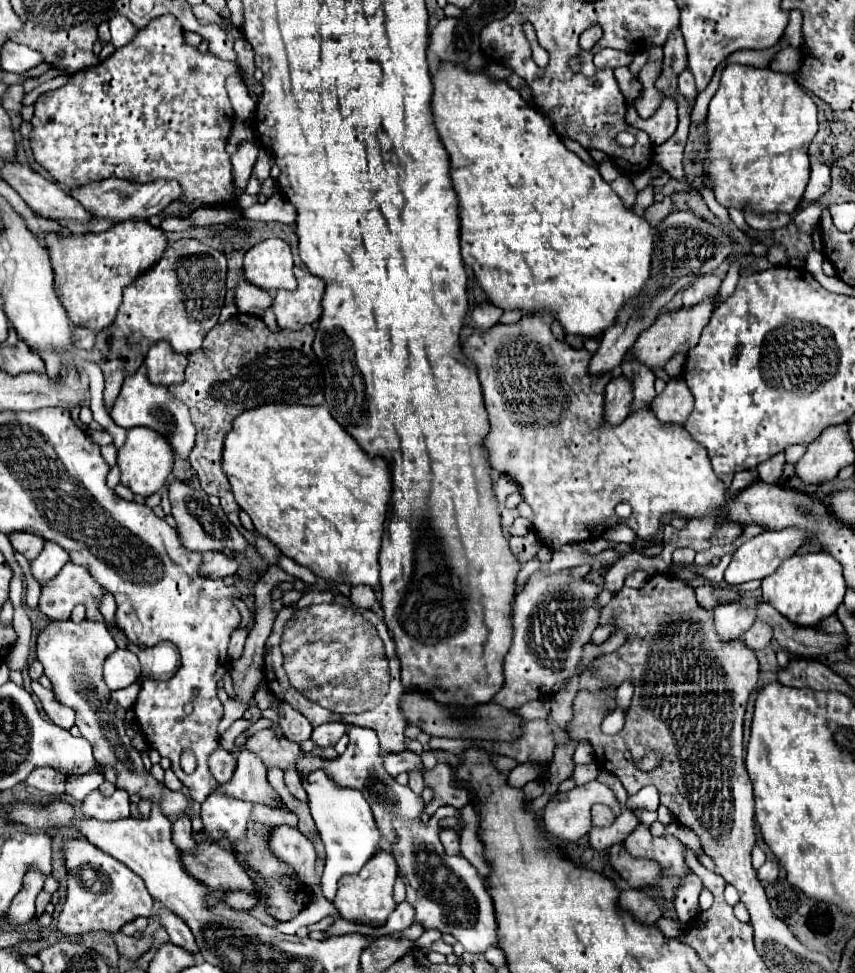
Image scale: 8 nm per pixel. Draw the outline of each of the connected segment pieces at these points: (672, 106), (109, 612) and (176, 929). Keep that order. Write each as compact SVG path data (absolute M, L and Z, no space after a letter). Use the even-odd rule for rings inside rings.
M665 96L661 108L655 112L653 118L641 120L641 118L627 118L627 122L643 132L649 134L651 142L655 146L665 144L677 130L677 104L673 98Z
M103 590L103 596L99 600L99 612L103 614L105 622L115 628L115 620L113 620L113 616L115 616L115 598L107 590Z
M161 908L161 910L157 912L157 916L159 916L159 920L161 920L163 928L169 932L169 936L171 936L171 942L173 942L173 944L177 944L177 946L185 948L187 952L191 952L191 954L199 956L199 948L197 948L195 936L191 934L189 926L187 926L183 920L179 920L179 918L177 918L175 914L171 914L167 908Z

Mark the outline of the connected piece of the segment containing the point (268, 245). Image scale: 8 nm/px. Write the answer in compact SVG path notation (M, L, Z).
M279 238L253 246L243 258L243 278L263 290L295 290L291 248Z

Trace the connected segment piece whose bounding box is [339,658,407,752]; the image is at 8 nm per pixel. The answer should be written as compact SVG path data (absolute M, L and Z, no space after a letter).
M393 658L389 660L389 668L391 668L391 684L389 684L389 692L385 694L383 702L363 714L339 714L339 718L347 716L347 724L351 726L363 726L363 728L371 728L377 732L381 748L387 752L403 752L403 730L407 726L403 714L401 714L401 706L399 706L399 698L405 692L401 678L399 678L399 660Z

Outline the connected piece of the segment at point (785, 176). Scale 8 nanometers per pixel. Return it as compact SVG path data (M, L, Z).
M727 64L721 72L719 90L715 92L707 114L707 160L703 170L715 178L713 192L725 208L743 210L751 204L761 214L791 214L809 182L807 148L817 134L817 106L811 96L795 82L791 74L773 72L769 68L753 68L743 64Z

